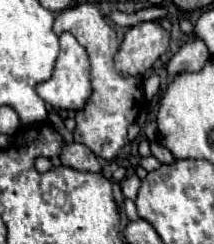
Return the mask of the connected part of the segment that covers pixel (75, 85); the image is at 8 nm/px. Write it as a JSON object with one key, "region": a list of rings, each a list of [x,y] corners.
{"region":[[[61,34],[59,42],[61,52],[57,56],[53,76],[47,82],[41,82],[35,90],[47,104],[57,110],[81,110],[87,104],[87,98],[91,98],[91,62],[85,48],[71,34]]]}

